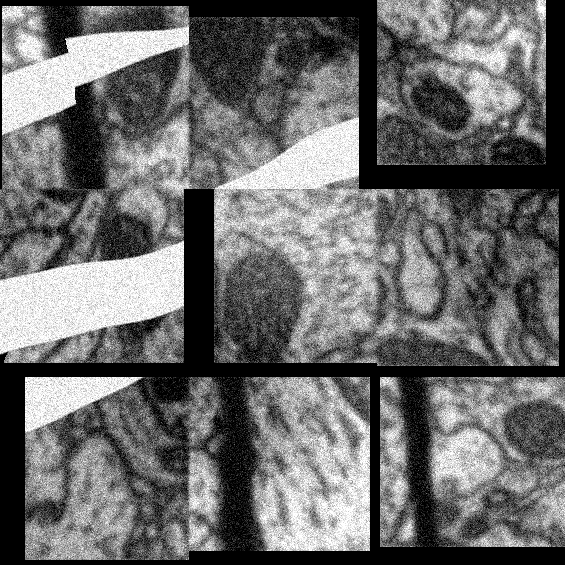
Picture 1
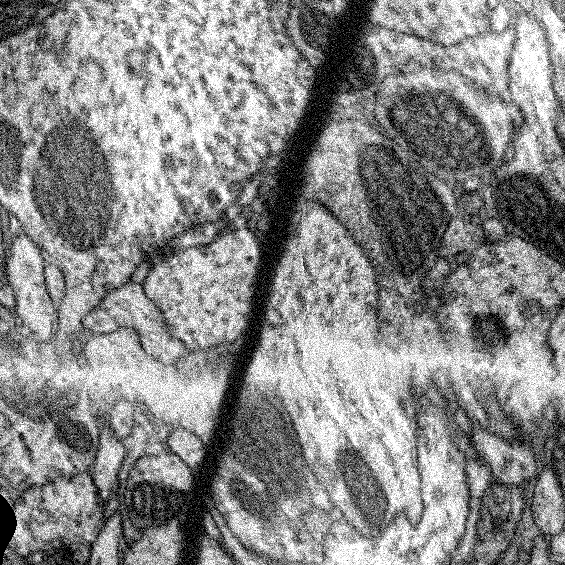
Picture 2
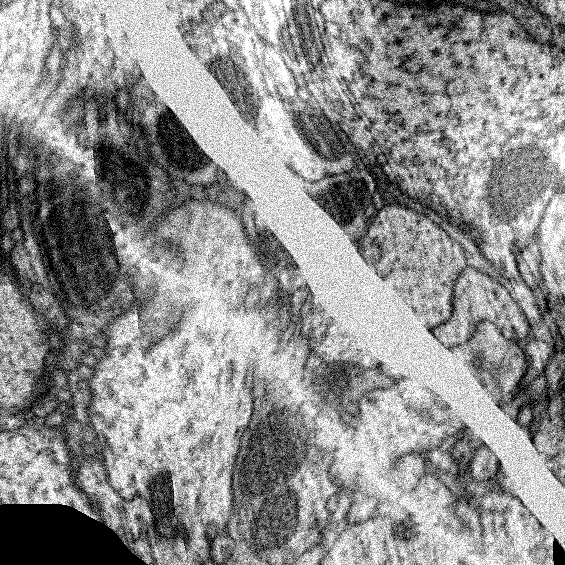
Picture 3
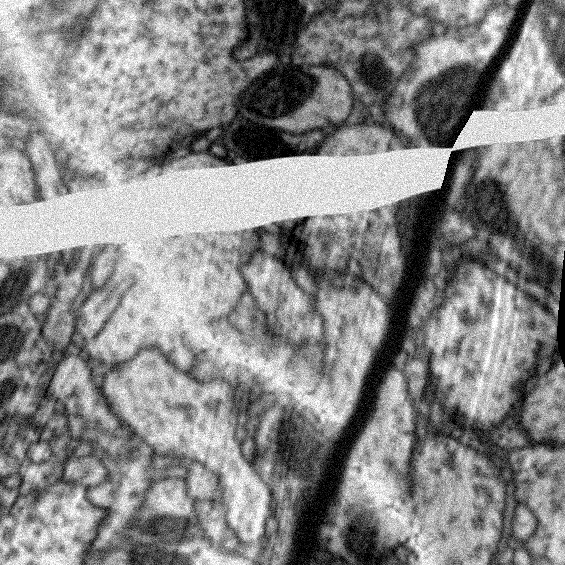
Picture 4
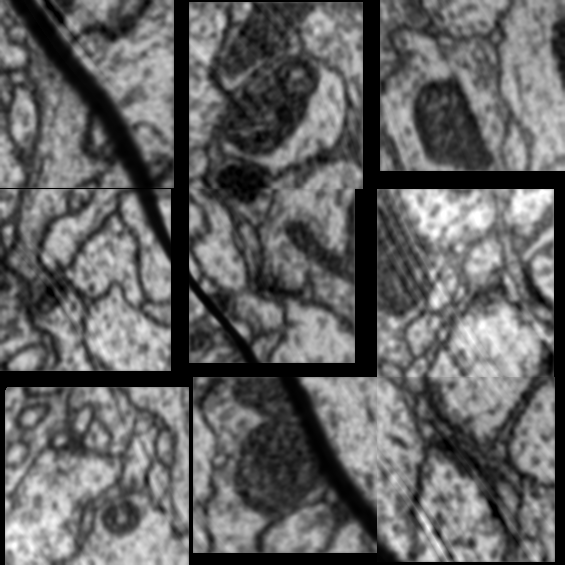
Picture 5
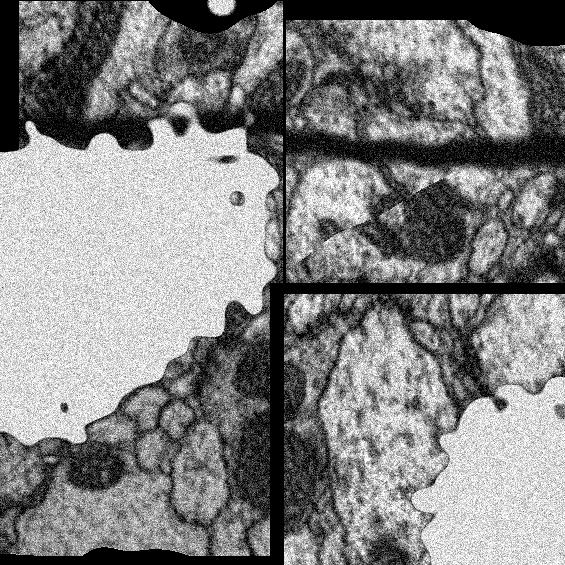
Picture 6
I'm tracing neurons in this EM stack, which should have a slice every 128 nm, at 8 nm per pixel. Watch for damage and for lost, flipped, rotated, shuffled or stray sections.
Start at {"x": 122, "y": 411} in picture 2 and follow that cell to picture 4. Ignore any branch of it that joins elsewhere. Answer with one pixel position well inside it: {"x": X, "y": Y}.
{"x": 88, "y": 471}

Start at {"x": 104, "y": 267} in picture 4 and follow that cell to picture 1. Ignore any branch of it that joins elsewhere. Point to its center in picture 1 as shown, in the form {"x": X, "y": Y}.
{"x": 434, "y": 236}

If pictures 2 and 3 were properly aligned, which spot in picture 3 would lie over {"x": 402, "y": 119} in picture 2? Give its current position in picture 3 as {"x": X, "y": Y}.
{"x": 124, "y": 194}

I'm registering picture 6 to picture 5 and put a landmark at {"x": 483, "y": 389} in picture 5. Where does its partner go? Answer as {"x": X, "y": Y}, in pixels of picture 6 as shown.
{"x": 522, "y": 364}

